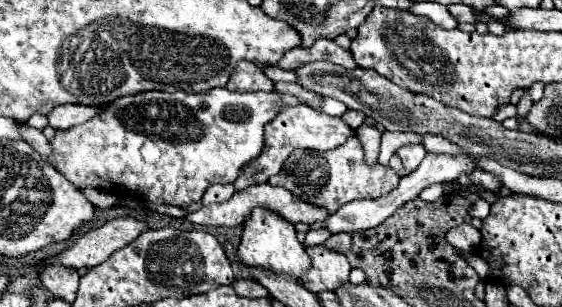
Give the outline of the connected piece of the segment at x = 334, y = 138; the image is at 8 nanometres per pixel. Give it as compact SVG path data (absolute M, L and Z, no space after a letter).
M296 105L296 107L280 107L276 119L272 119L268 123L268 127L264 127L264 151L252 159L252 163L246 163L244 171L240 171L234 189L244 189L256 183L264 183L268 181L272 175L276 175L276 171L282 169L284 161L288 159L288 155L302 147L302 149L316 149L316 151L330 151L336 149L338 145L342 145L350 135L354 133L354 129L350 129L340 117L330 117L324 115L320 111L314 111L308 105Z

